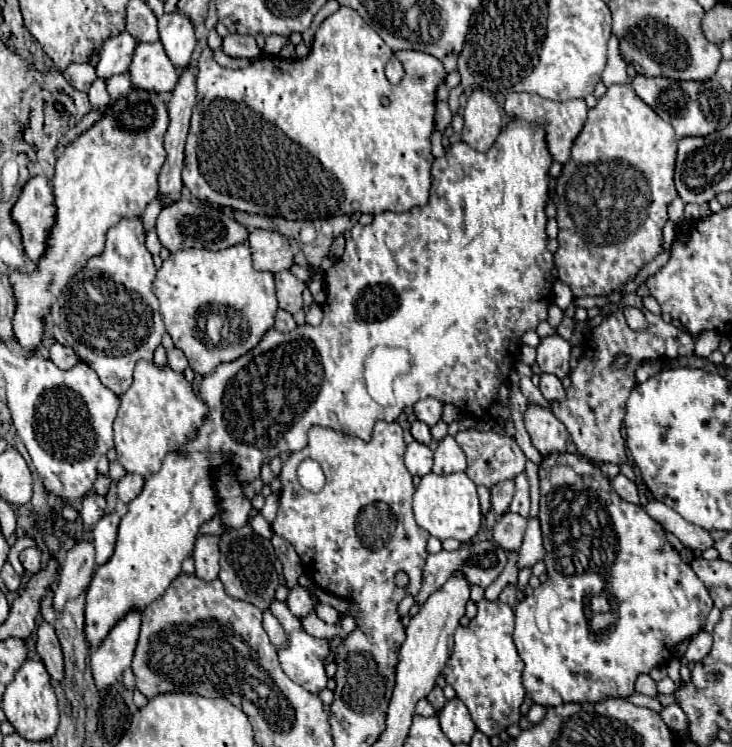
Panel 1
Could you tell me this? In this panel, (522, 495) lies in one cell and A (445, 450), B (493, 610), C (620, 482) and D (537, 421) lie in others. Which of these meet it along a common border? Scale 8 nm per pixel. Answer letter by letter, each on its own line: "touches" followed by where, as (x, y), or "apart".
A: apart
B: apart
C: apart
D: apart

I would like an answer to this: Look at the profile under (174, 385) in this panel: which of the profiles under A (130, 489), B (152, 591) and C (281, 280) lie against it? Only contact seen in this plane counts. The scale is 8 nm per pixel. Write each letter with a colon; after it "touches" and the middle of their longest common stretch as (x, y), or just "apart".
A: touches (138, 474)
B: touches (187, 440)
C: apart

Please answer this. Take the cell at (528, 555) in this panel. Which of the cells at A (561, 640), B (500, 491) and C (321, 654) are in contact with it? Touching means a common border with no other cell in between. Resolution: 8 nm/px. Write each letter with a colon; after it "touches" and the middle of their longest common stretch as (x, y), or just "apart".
A: touches (541, 537)
B: apart
C: apart

